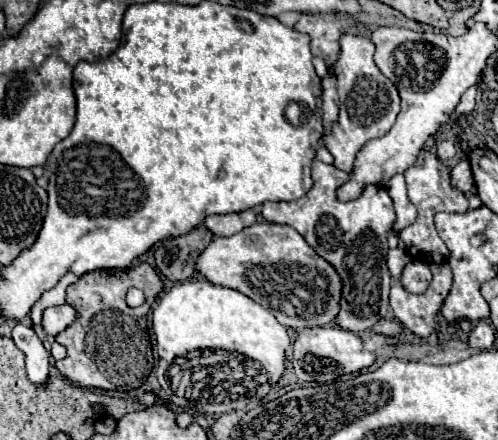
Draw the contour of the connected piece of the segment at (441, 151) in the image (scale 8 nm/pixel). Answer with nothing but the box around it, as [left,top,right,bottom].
[436,140,456,160]

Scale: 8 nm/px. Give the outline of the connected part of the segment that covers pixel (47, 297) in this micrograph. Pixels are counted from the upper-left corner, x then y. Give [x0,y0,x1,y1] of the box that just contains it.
[30,272,78,326]

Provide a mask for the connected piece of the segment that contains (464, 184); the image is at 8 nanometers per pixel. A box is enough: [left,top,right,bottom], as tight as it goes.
[452,160,474,192]

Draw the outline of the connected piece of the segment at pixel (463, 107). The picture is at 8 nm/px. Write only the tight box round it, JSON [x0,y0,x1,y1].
[450,80,482,124]

